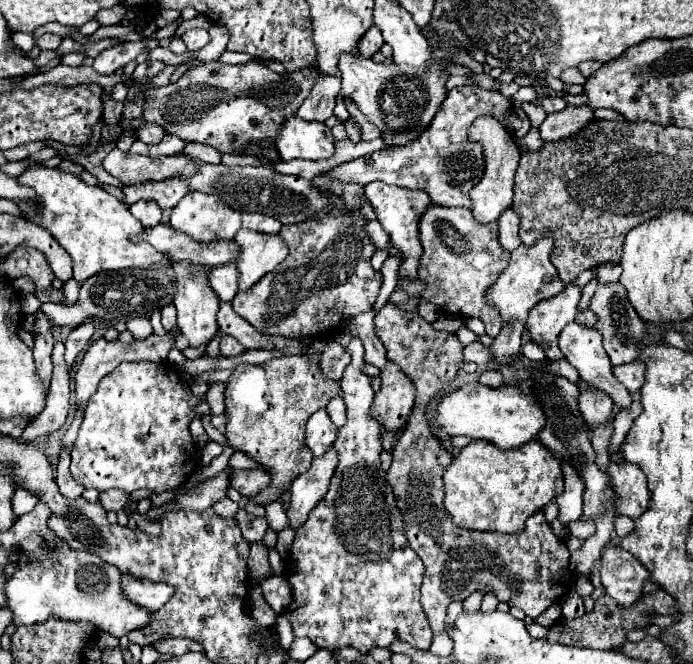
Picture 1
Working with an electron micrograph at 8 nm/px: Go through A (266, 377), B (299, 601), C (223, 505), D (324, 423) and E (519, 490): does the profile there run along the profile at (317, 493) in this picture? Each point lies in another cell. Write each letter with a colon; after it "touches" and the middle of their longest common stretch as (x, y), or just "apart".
A: touches (300, 474)
B: touches (327, 487)
C: apart
D: touches (324, 452)
E: apart

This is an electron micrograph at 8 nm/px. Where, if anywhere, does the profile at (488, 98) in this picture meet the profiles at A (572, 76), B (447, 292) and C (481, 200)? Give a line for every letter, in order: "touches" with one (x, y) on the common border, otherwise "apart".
A: apart
B: touches (450, 206)
C: touches (482, 150)

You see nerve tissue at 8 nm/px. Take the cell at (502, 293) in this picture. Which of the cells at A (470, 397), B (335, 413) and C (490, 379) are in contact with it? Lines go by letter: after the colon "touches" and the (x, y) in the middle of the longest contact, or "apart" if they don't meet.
A: apart
B: apart
C: apart

